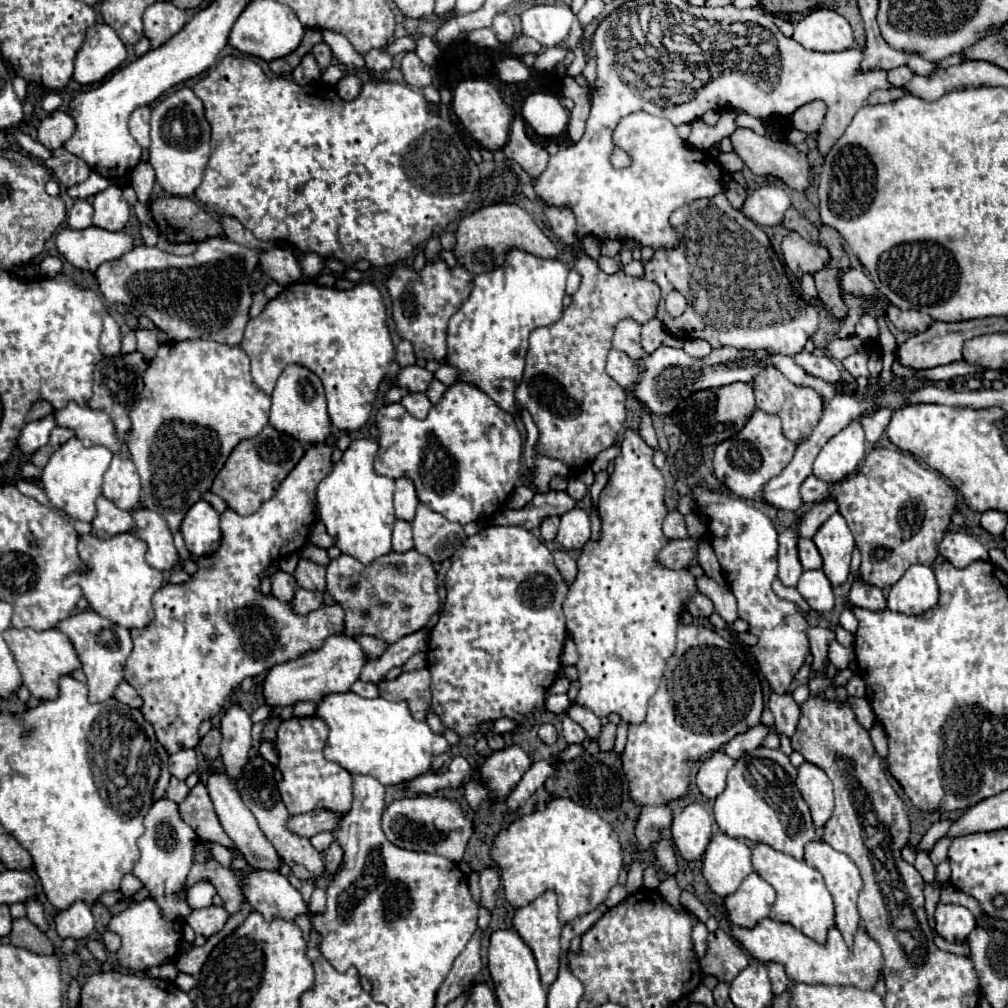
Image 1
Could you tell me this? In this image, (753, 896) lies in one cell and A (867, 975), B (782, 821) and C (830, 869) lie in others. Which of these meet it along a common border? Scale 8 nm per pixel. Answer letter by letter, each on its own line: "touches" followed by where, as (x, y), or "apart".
A: touches (742, 925)
B: apart
C: apart

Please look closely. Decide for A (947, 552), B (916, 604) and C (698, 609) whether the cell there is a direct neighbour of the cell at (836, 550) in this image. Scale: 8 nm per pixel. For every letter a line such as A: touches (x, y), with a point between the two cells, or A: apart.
A: apart
B: apart
C: apart

